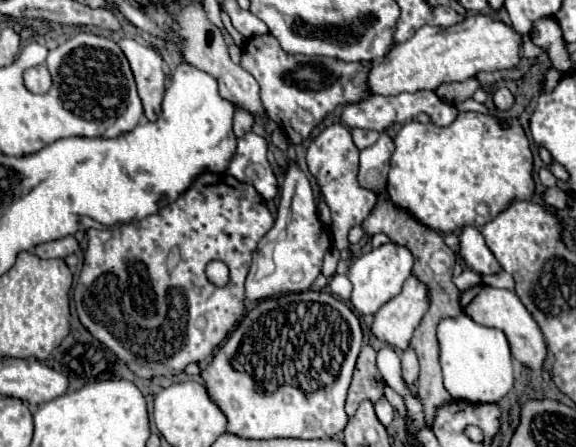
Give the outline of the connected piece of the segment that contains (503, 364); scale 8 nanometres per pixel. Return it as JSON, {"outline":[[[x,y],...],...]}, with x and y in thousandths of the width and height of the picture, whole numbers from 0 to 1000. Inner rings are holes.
{"outline":[[[800,700],[762,723],[759,758],[766,781],[762,808],[769,821],[773,870],[786,893],[818,902],[863,902],[884,879],[891,866],[891,808],[873,740],[839,732]]]}

